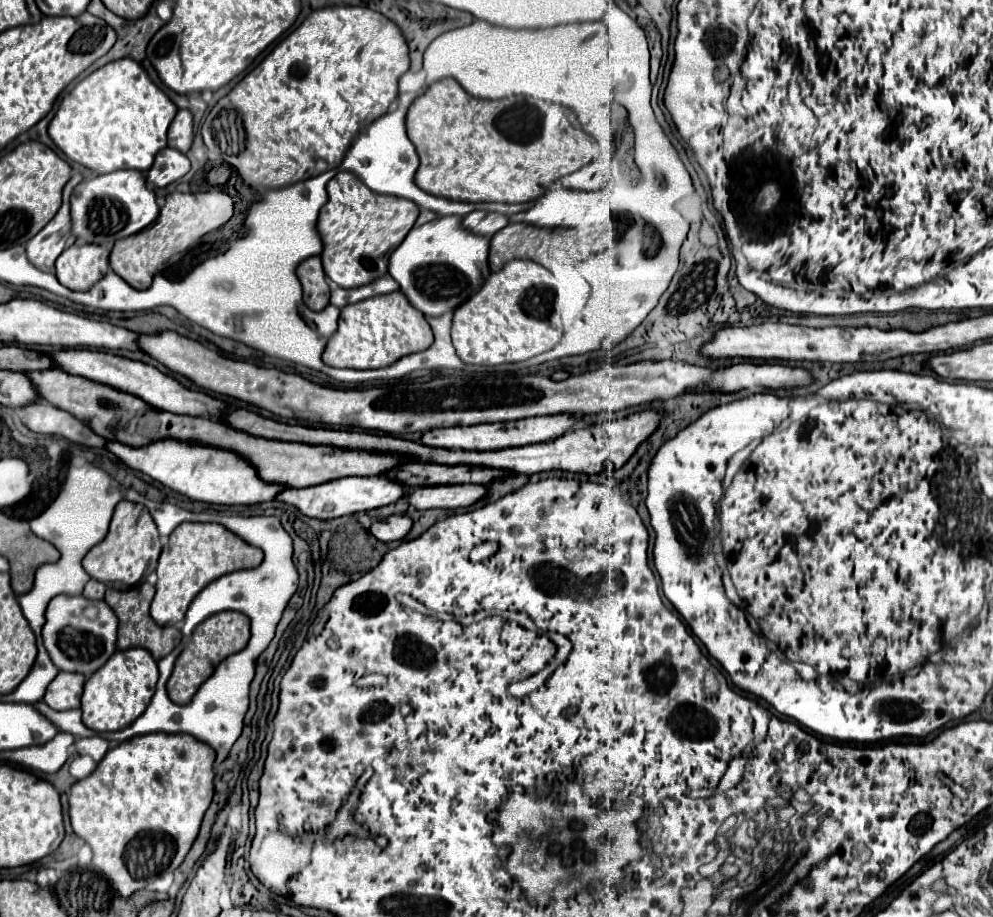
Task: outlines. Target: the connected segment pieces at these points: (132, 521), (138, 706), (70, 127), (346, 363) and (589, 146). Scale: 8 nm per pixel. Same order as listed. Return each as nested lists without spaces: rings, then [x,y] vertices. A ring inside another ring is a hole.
[[[121,501],[115,507],[107,537],[85,555],[83,569],[93,579],[105,585],[111,585],[115,589],[129,589],[143,579],[149,565],[153,565],[159,559],[159,553],[161,553],[159,531],[147,507],[131,501]]]
[[[133,647],[125,651],[115,651],[109,661],[95,671],[87,683],[81,697],[81,709],[83,709],[83,723],[93,731],[119,731],[123,727],[129,727],[149,705],[155,683],[159,679],[157,663],[145,651],[143,647]]]
[[[121,59],[93,71],[61,99],[49,135],[69,159],[91,171],[149,171],[155,155],[167,147],[167,127],[177,111],[177,105],[149,79],[137,61]]]
[[[401,291],[379,295],[355,305],[341,309],[339,329],[331,335],[325,351],[323,363],[329,367],[349,367],[349,369],[381,369],[393,365],[397,359],[425,351],[433,343],[433,331],[425,317],[411,307]]]
[[[455,79],[435,81],[407,111],[407,133],[421,159],[415,183],[425,193],[453,201],[527,203],[539,199],[553,181],[581,169],[599,155],[597,141],[583,129],[575,127],[569,121],[571,115],[569,107],[541,99],[519,95],[497,101],[475,99],[465,93]]]

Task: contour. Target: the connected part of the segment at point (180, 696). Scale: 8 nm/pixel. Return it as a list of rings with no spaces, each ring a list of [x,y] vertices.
[[[223,611],[217,613],[209,619],[205,619],[191,635],[189,645],[181,651],[181,655],[177,657],[175,665],[173,665],[173,673],[167,681],[167,693],[171,697],[171,701],[185,705],[191,701],[191,697],[197,693],[197,689],[201,687],[201,683],[205,679],[211,677],[213,669],[229,655],[241,651],[247,643],[249,643],[249,619],[243,613],[237,611]]]

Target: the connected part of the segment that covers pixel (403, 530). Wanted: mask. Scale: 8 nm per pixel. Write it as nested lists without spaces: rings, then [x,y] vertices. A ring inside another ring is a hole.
[[[391,515],[385,519],[377,519],[371,525],[371,535],[383,543],[401,541],[413,527],[413,521],[407,515]]]

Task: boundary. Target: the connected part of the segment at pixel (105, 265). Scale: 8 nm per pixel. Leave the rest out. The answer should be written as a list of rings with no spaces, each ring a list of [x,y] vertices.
[[[71,245],[55,261],[57,279],[71,291],[87,291],[109,269],[109,249],[101,245]]]

